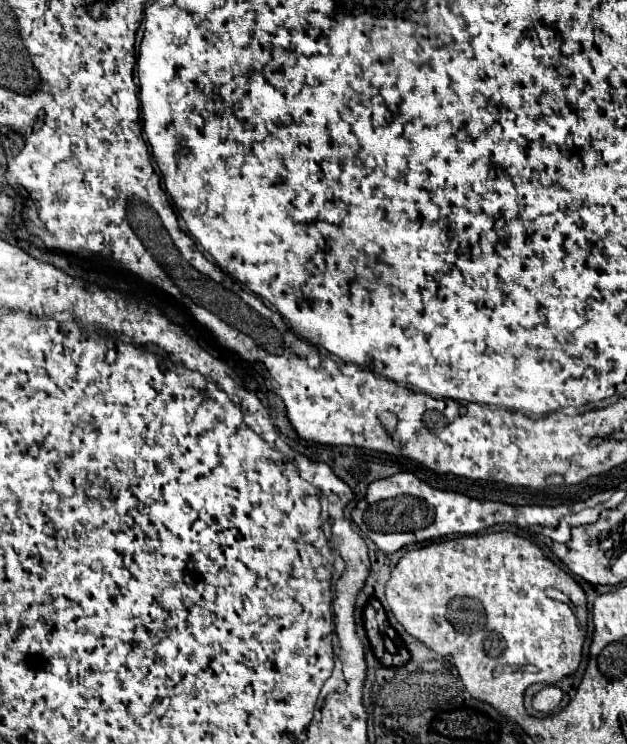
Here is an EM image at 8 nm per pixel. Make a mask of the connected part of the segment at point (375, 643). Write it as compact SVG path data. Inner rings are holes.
M369 598L365 610L363 610L363 624L365 624L365 632L367 632L367 638L371 642L371 648L373 648L373 654L377 656L377 660L383 664L383 666L401 666L409 660L409 654L407 654L407 648L403 642L399 642L399 636L395 640L395 648L397 648L397 654L391 654L387 652L385 648L385 638L387 638L387 632L389 632L389 620L385 616L385 610L383 606L379 604L377 598Z

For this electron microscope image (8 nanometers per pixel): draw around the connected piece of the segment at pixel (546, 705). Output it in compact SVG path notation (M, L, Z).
M545 686L543 690L539 690L533 696L533 708L541 710L541 712L551 712L561 702L561 696L563 696L561 688L557 688L557 686Z

